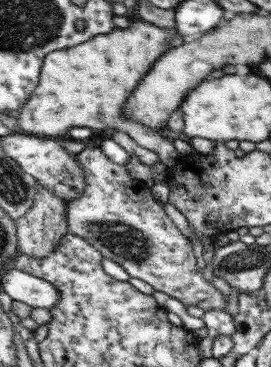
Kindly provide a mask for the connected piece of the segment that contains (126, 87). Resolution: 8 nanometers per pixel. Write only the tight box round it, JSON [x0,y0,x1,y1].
[16,16,184,167]

